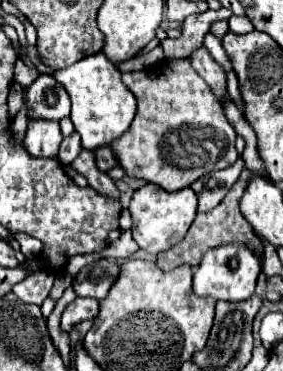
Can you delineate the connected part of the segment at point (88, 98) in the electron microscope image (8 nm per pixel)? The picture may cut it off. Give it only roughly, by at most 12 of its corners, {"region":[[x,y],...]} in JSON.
{"region":[[103,53],[53,75],[83,147],[129,129],[137,99]]}

